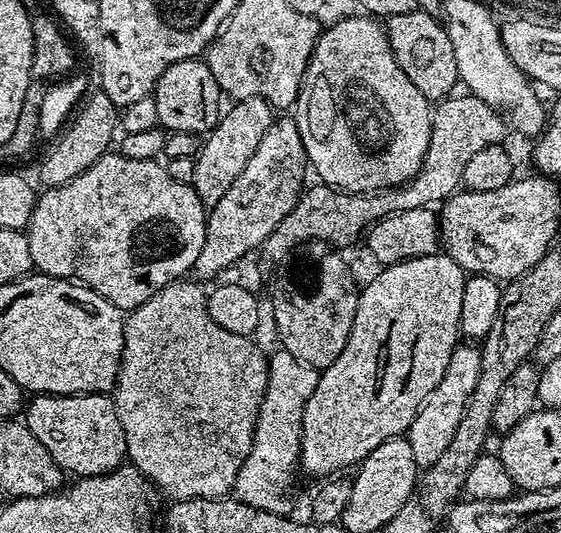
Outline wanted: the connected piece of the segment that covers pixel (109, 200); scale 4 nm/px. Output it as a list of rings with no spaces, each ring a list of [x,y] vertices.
[[[109,151],[78,179],[43,192],[37,196],[26,230],[33,266],[51,277],[66,277],[93,289],[121,311],[137,309],[173,281],[191,274],[202,243],[206,243],[206,206],[189,182],[174,179],[156,161],[139,161]]]

